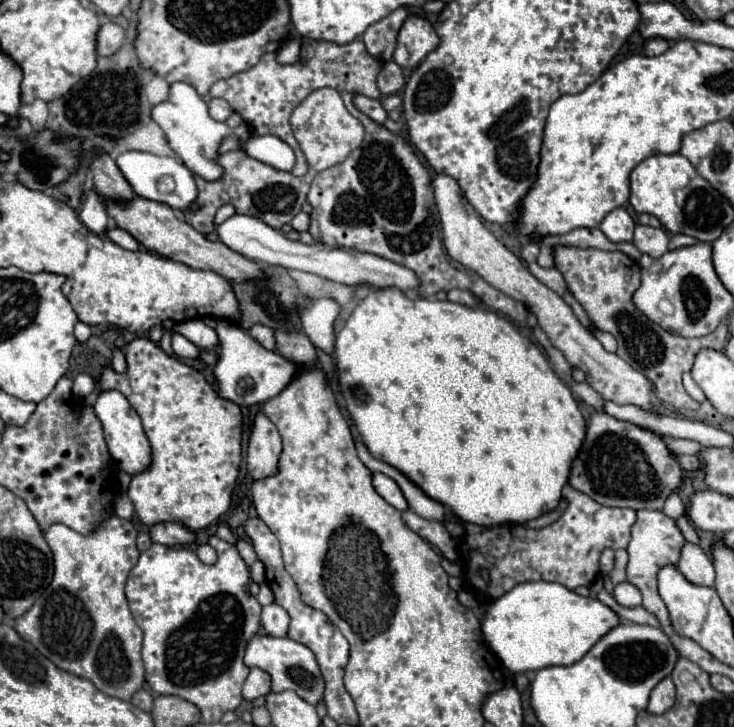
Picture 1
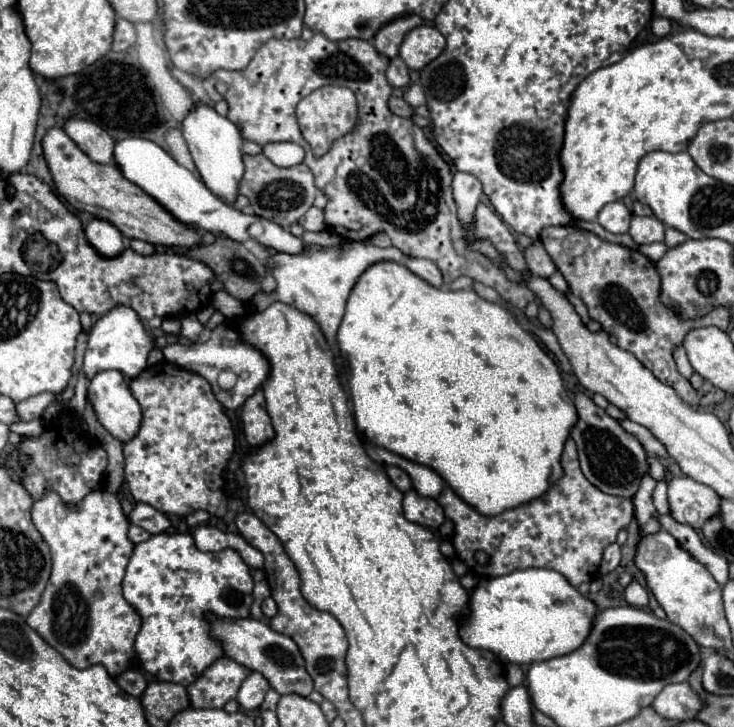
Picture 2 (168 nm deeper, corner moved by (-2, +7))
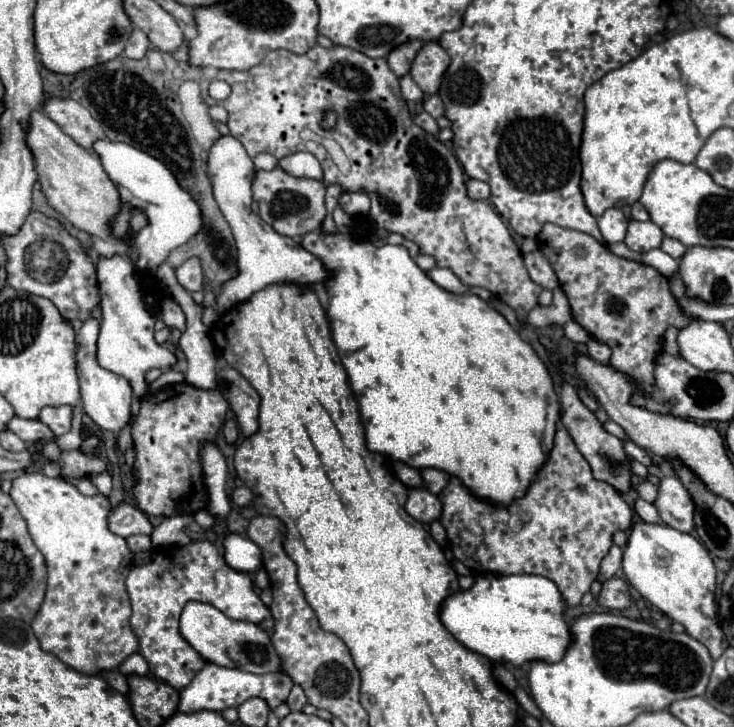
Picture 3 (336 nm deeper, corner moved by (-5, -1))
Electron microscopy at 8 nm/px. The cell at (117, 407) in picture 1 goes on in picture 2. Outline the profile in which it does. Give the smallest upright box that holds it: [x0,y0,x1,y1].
[89,370,141,444]

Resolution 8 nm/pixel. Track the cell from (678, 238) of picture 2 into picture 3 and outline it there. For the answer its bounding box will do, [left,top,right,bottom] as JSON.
[660,238,686,258]

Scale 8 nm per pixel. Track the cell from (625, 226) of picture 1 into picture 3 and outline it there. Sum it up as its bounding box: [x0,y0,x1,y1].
[598,208,628,244]

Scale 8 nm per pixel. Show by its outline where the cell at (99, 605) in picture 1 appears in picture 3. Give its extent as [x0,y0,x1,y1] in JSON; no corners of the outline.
[10,472,138,674]

